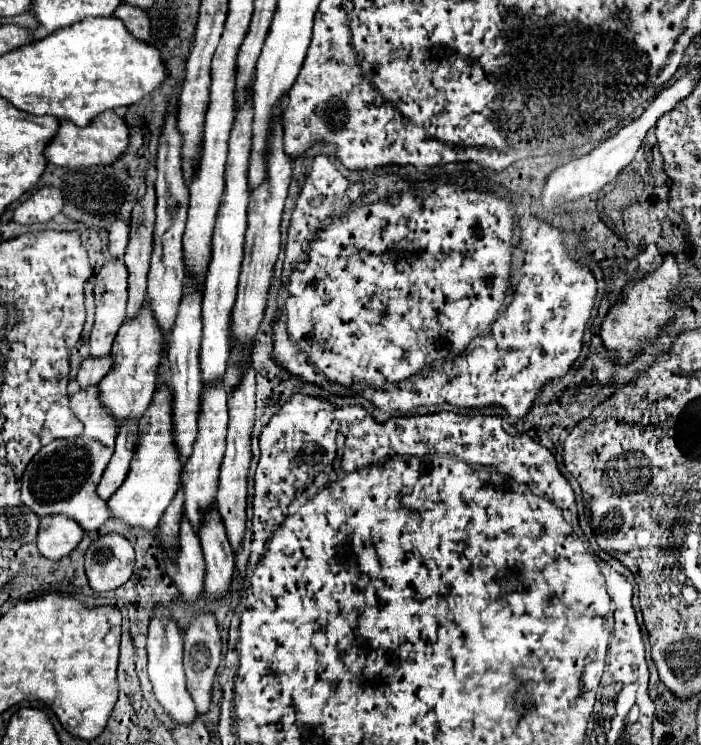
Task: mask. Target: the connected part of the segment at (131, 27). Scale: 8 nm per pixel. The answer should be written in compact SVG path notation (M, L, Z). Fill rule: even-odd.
M120 4L114 10L114 18L122 20L124 26L128 28L128 32L136 40L142 40L142 42L150 40L150 20L148 20L144 10L140 10L136 6L130 6L130 4Z

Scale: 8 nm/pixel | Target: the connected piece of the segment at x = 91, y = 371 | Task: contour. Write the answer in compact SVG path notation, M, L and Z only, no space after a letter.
M102 356L102 358L86 358L78 370L78 384L80 388L88 388L92 384L98 384L98 380L102 380L102 376L106 376L106 372L110 370L110 356Z

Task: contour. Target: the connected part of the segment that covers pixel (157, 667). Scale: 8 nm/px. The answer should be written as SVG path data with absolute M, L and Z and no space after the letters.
M164 606L154 608L154 616L148 626L148 676L154 686L156 700L178 724L192 724L196 718L196 706L186 690L184 668L182 668L182 632L170 618Z

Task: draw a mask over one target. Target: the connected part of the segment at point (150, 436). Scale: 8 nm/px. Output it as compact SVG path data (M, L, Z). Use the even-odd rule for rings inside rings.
M162 384L162 388L156 388L154 400L150 402L150 408L146 408L146 416L140 420L140 432L138 432L138 444L136 452L130 464L130 472L126 476L126 482L112 494L108 500L108 508L112 518L124 520L132 526L142 526L146 530L158 528L158 522L176 496L180 488L180 474L182 474L182 462L180 454L176 450L174 442L174 424L172 424L172 392L168 384Z

